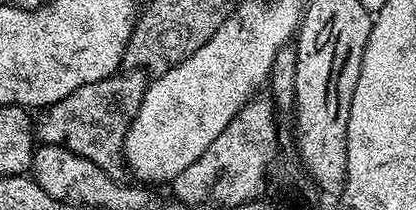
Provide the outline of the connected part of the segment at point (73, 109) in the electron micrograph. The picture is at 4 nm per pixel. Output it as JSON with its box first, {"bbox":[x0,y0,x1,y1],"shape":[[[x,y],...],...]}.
{"bbox":[37,69,148,172],"shape":[[[131,69],[126,73],[116,73],[109,79],[102,79],[100,83],[77,89],[40,114],[43,116],[37,119],[38,138],[44,144],[63,146],[88,158],[107,172],[117,172],[123,163],[123,142],[129,133],[129,125],[141,109],[148,82],[148,76],[144,72]]]}

